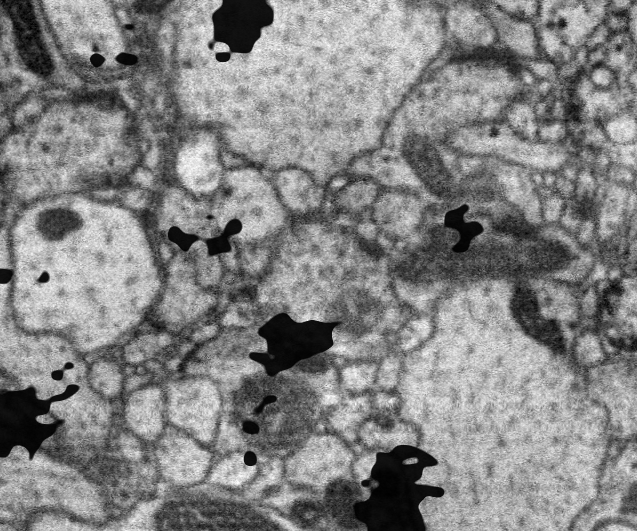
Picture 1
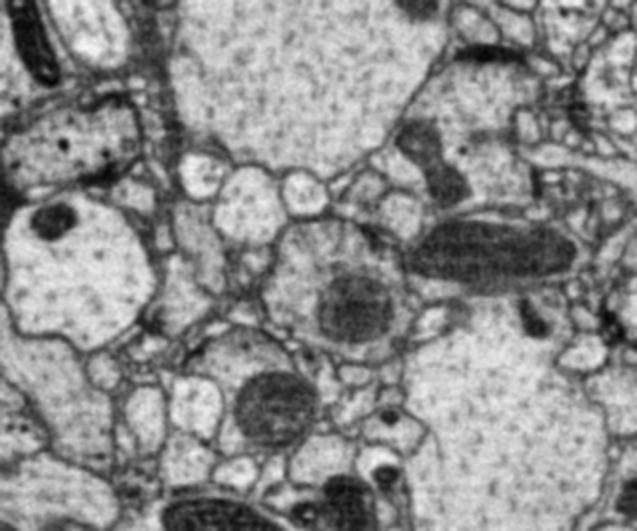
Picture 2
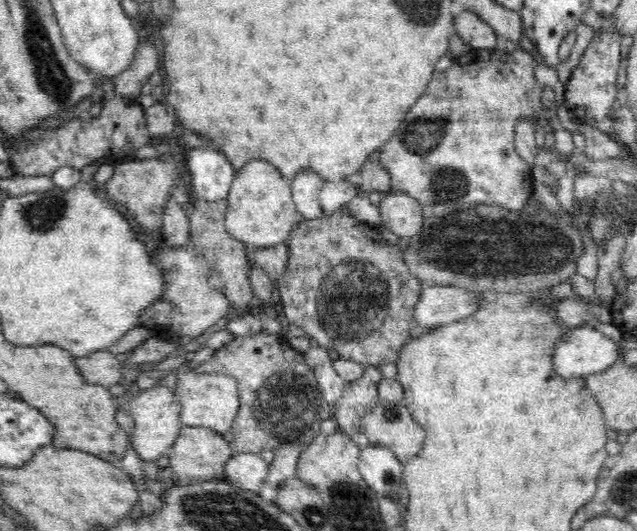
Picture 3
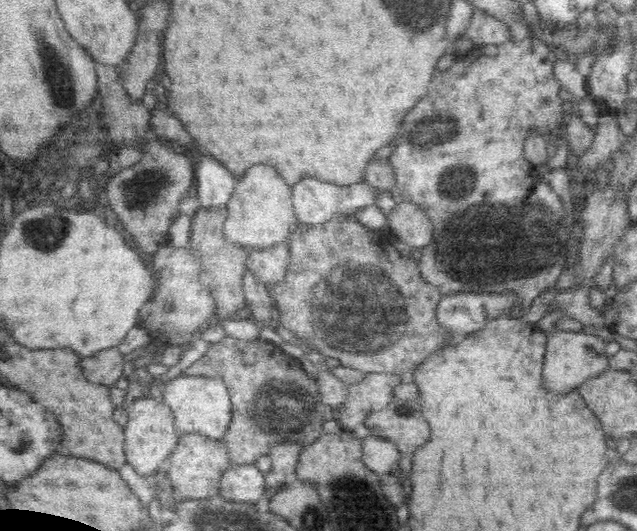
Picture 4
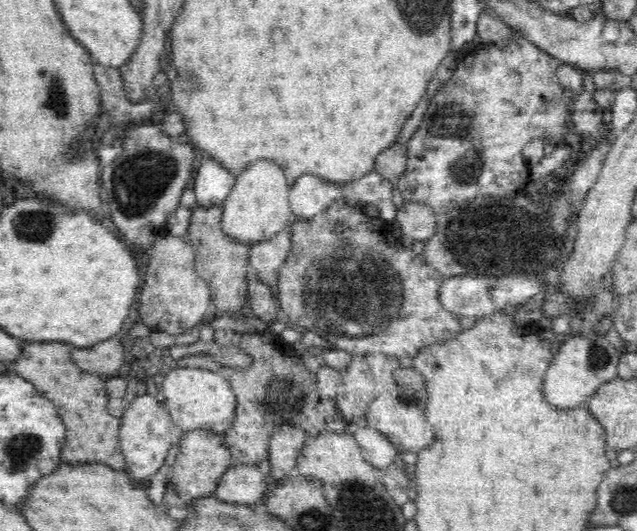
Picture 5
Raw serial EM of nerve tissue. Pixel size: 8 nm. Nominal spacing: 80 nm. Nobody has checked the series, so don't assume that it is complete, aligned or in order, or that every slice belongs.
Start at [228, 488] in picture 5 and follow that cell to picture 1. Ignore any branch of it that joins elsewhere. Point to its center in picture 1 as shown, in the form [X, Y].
[235, 470]

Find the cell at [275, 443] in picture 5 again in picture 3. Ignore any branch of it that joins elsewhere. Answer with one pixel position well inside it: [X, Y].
[285, 467]

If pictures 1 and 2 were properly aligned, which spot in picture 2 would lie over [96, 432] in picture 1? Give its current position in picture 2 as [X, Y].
[96, 432]

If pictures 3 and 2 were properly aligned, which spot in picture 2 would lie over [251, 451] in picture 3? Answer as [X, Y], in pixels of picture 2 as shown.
[241, 457]

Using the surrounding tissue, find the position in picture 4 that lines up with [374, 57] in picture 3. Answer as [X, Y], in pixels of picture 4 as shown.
[366, 62]

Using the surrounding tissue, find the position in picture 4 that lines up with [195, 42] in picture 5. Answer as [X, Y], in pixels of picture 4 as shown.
[187, 43]

